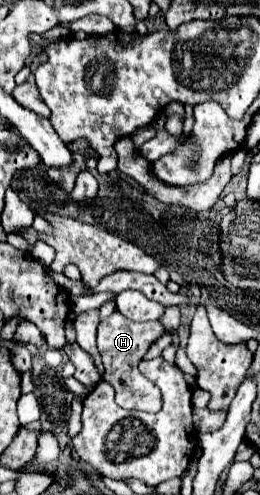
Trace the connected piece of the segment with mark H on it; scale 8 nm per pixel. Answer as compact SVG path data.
M117 310L105 318L99 324L97 332L97 348L103 358L105 374L103 380L109 382L115 388L115 402L125 410L143 410L143 412L159 412L161 408L161 390L149 382L147 378L141 378L141 372L137 370L139 360L147 352L147 348L165 334L163 326L155 322L131 322L125 316L121 316Z

